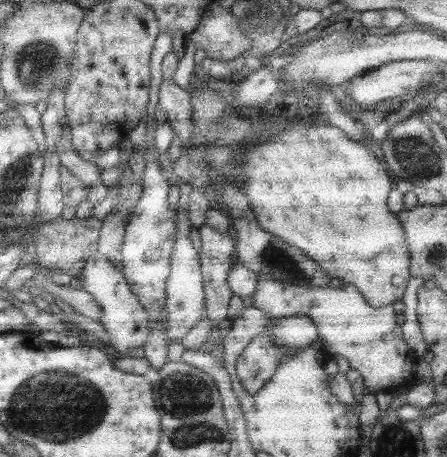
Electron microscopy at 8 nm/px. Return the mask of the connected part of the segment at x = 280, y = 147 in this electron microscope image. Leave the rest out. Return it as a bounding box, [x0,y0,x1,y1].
[242,118,411,309]

